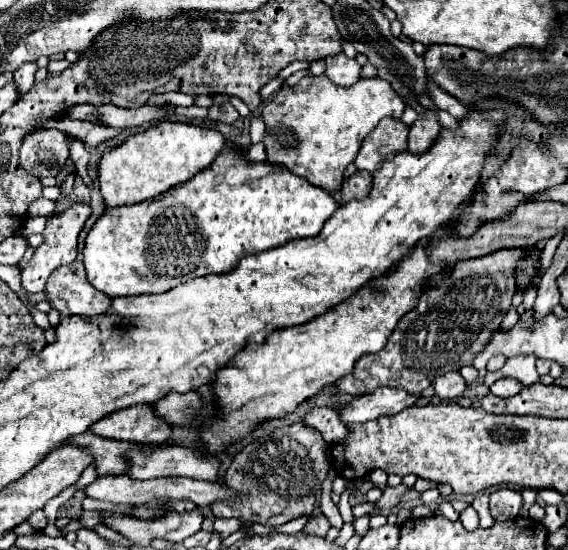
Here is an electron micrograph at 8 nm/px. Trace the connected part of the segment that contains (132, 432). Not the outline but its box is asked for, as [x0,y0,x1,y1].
[91,404,171,444]

